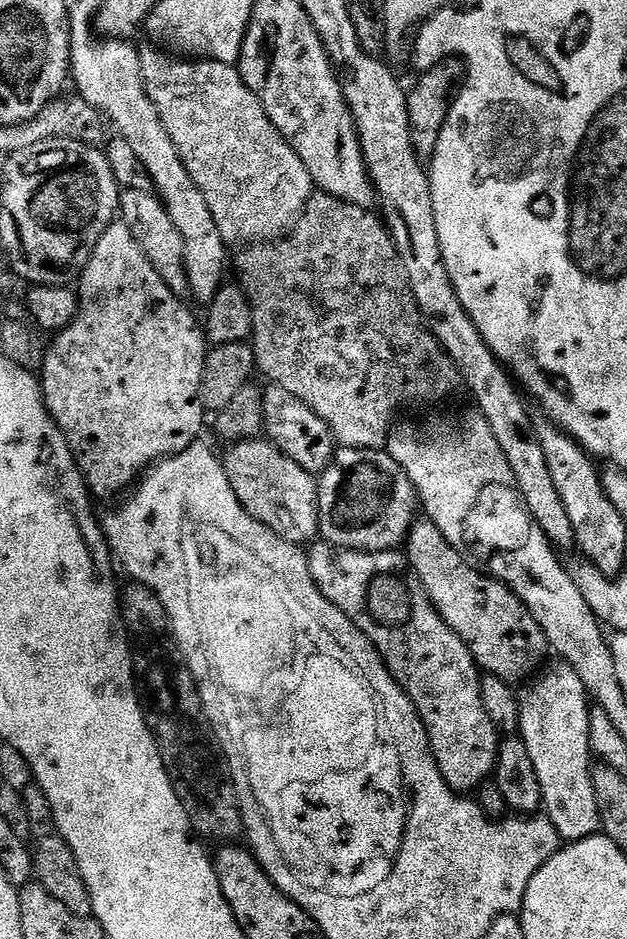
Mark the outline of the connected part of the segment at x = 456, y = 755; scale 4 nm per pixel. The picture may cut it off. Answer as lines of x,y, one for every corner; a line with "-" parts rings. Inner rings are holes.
447,624
422,628
418,634
416,628
408,630
408,634
388,634
374,643
385,668
416,708
436,769
453,792
471,793
471,788
478,787
487,776
489,779
495,773
502,736
498,725
490,722
486,706
482,706
481,673
467,646
-
420,634
428,638
416,638

